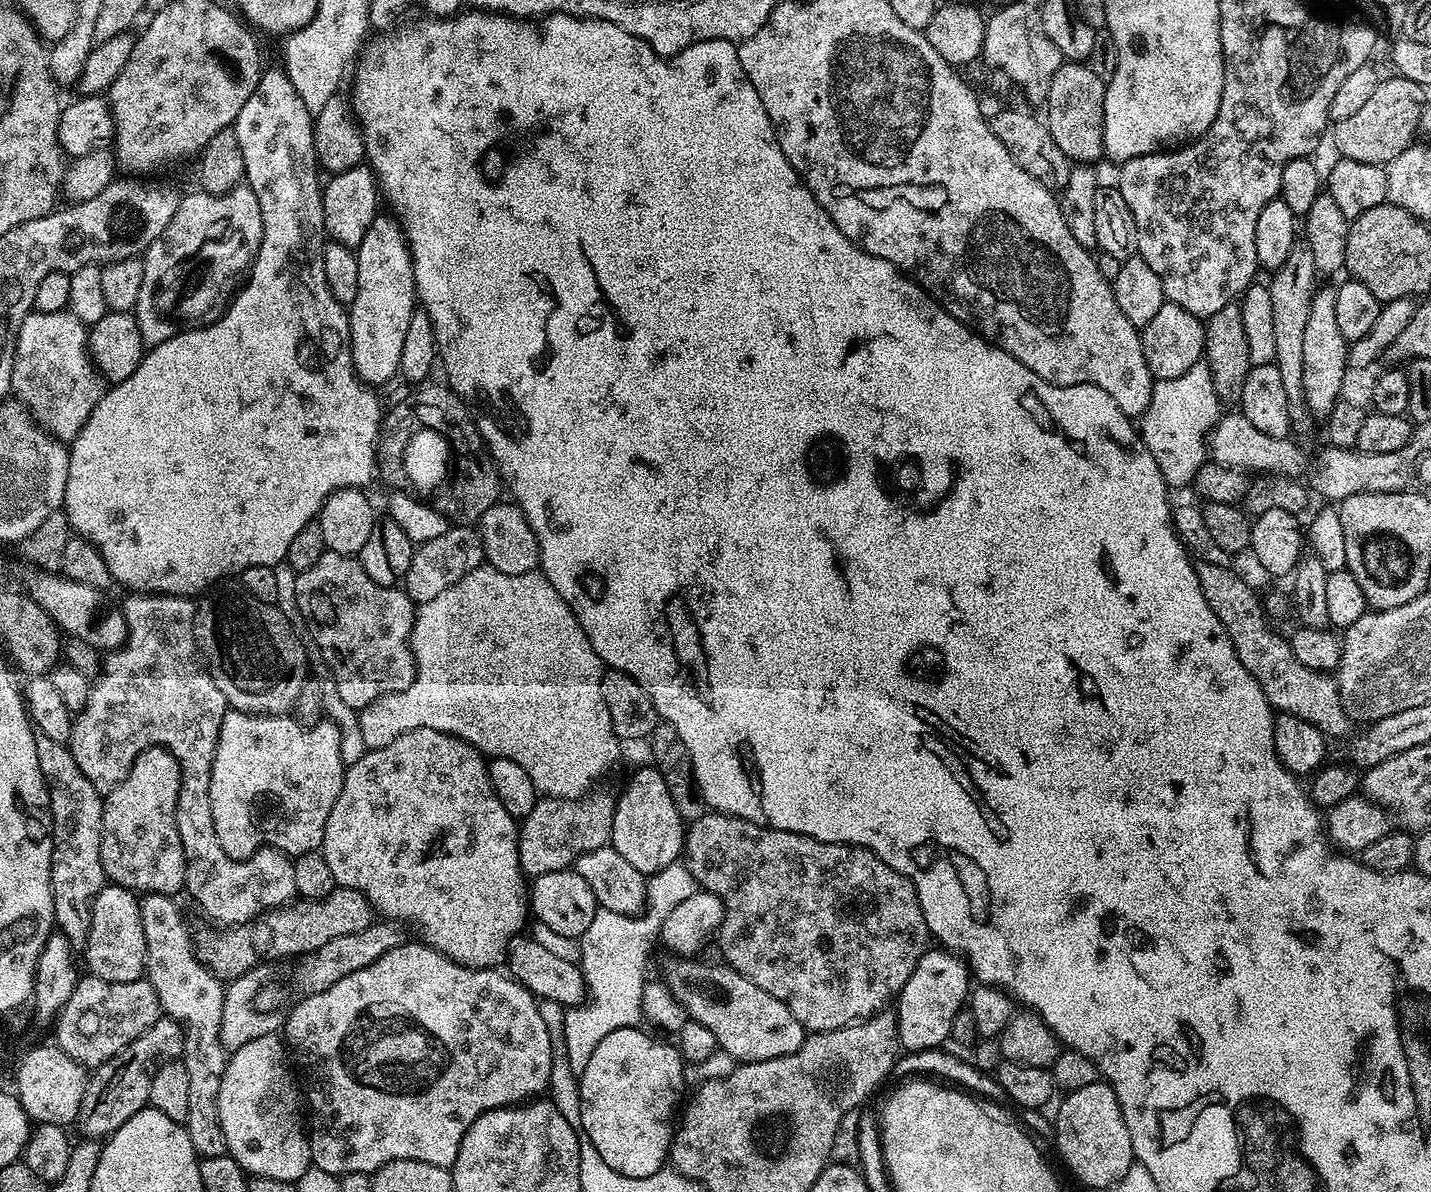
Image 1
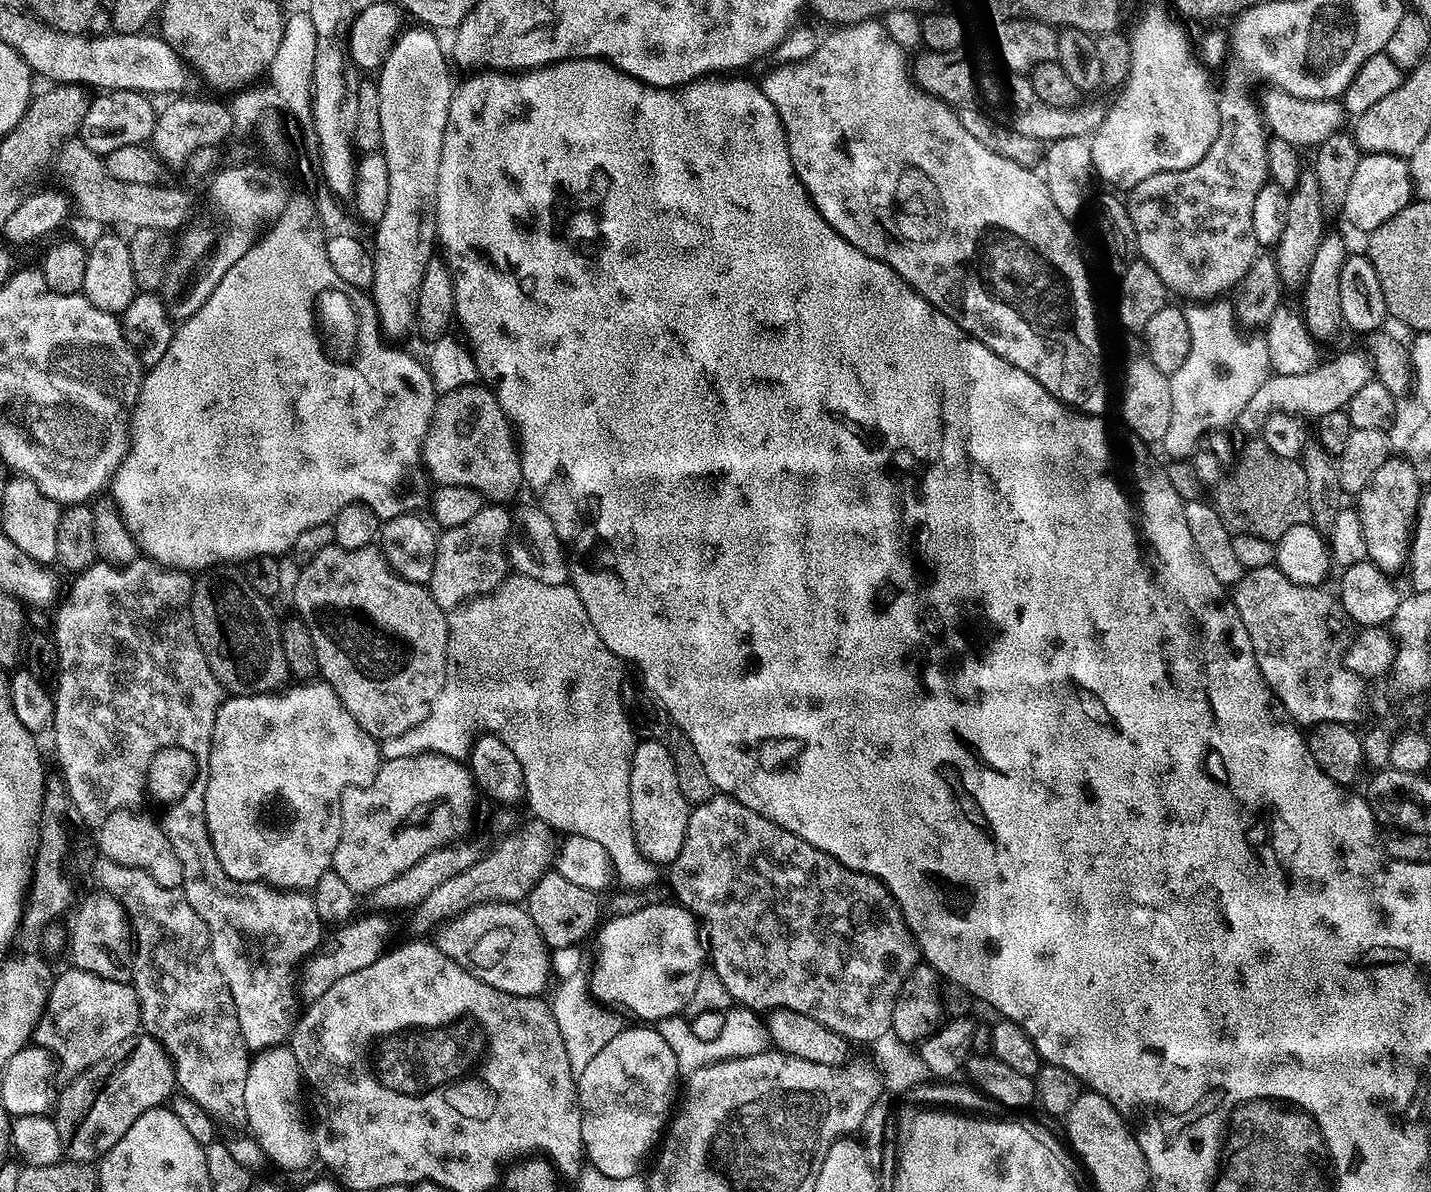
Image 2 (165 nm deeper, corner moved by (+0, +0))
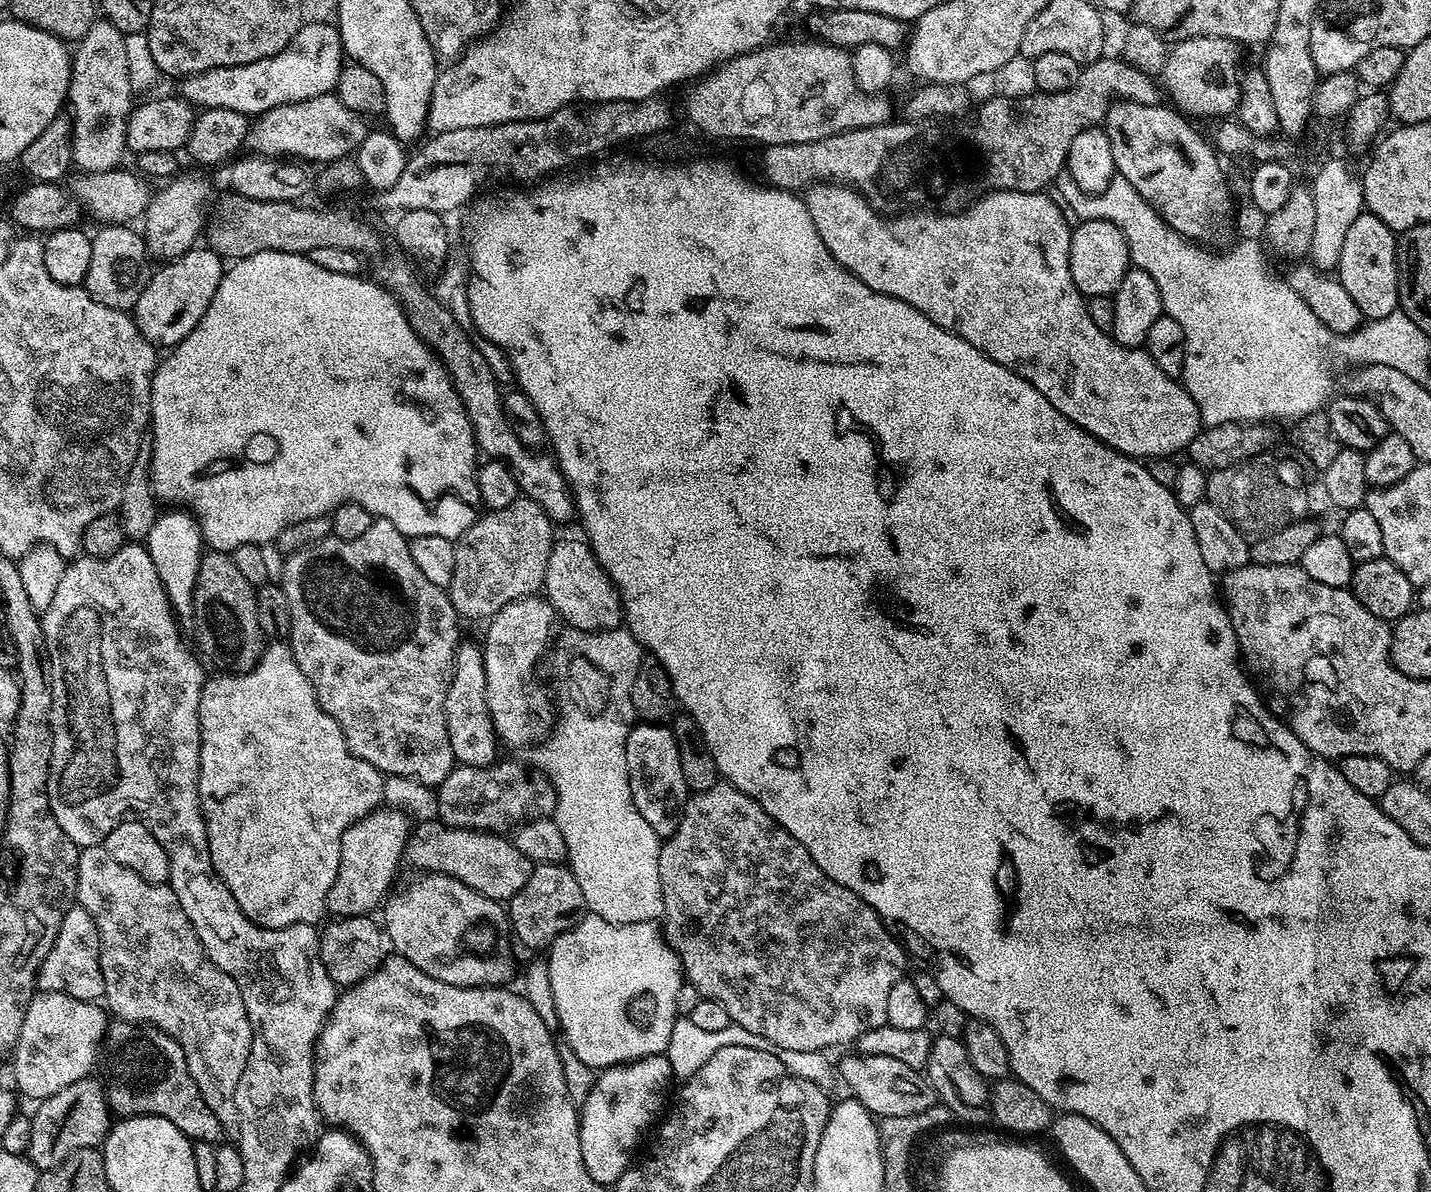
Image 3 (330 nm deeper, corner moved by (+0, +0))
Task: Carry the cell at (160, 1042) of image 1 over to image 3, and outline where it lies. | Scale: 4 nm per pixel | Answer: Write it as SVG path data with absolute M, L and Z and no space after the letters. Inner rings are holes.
M85 1077L66 1086L60 1092L43 1099L37 1103L35 1114L31 1115L31 1134L28 1143L26 1156L39 1171L48 1171L56 1168L68 1156L77 1152L79 1149L99 1147L108 1134L108 1129L112 1125L112 1112L107 1105L103 1089L97 1088Z

